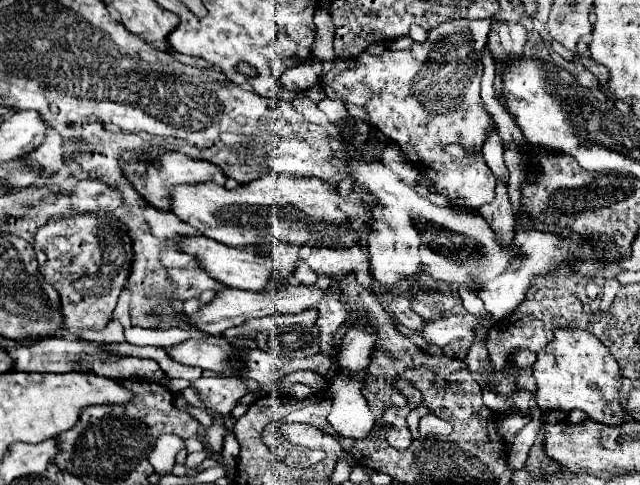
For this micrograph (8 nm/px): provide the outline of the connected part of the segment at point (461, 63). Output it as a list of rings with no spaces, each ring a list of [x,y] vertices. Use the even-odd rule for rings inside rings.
[[[452,19],[440,23],[428,33],[424,43],[414,43],[408,51],[386,49],[382,55],[370,55],[364,51],[354,59],[334,59],[334,67],[322,77],[324,91],[330,99],[364,107],[368,123],[392,139],[404,151],[406,159],[450,199],[450,205],[460,209],[480,209],[484,203],[490,203],[496,187],[496,177],[482,157],[482,145],[494,131],[492,115],[486,111],[480,97],[480,77],[484,73],[482,51],[488,41],[490,23],[492,19]],[[452,143],[462,145],[470,155],[448,155],[444,147]]]

